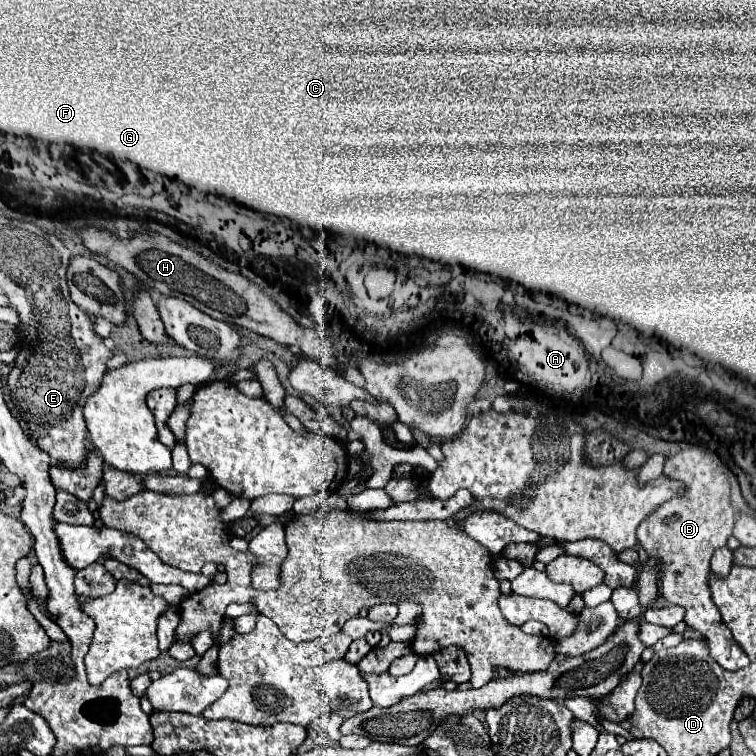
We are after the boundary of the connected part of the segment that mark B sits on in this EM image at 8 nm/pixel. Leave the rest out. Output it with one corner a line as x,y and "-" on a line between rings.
691,447
675,457
669,457
665,463
665,473
673,479
679,479
687,485
685,497
675,497
667,501
649,521
637,529
639,543
647,555
659,561
661,573
661,595
675,605
685,607
685,621
689,627
703,633
709,641
711,657
725,667
727,671
737,671
747,667
751,661
735,643
729,627
721,621
717,607
709,597
709,561
715,549
723,547
733,531
737,511
729,501
729,479
719,465
715,465
701,447

